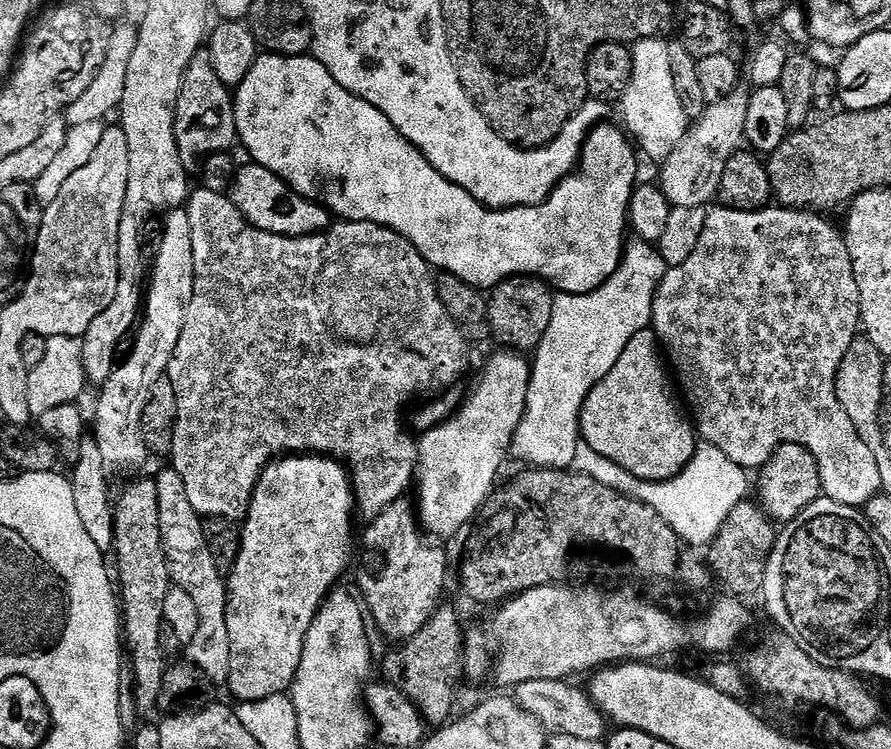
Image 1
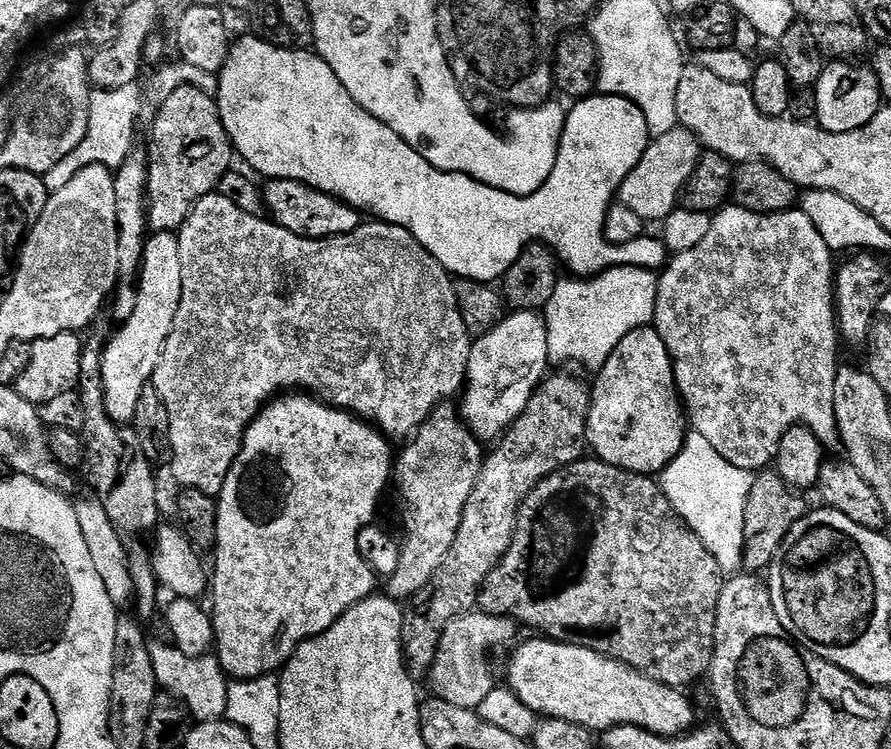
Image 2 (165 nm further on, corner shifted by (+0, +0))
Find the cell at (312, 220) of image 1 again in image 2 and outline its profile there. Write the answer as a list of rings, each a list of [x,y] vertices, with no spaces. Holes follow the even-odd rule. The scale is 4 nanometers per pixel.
[[[268,180],[262,191],[267,215],[278,226],[299,236],[308,236],[312,240],[328,240],[332,236],[350,234],[362,223],[361,213],[344,200],[297,180]]]

